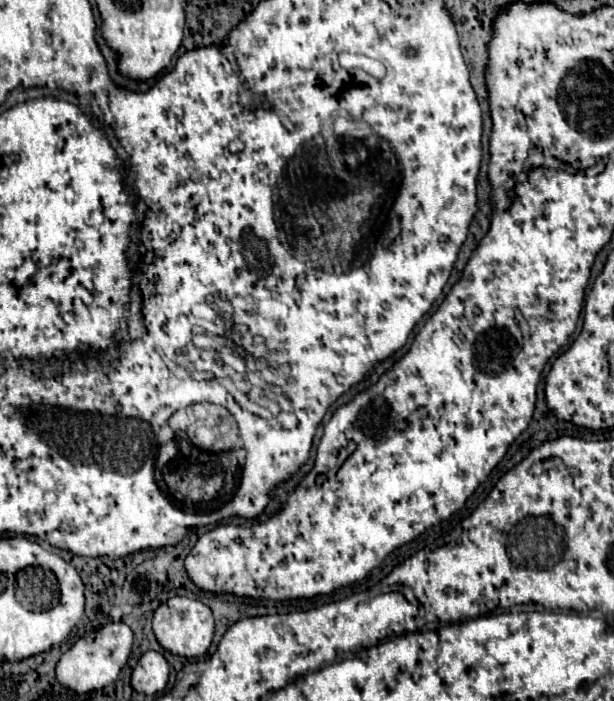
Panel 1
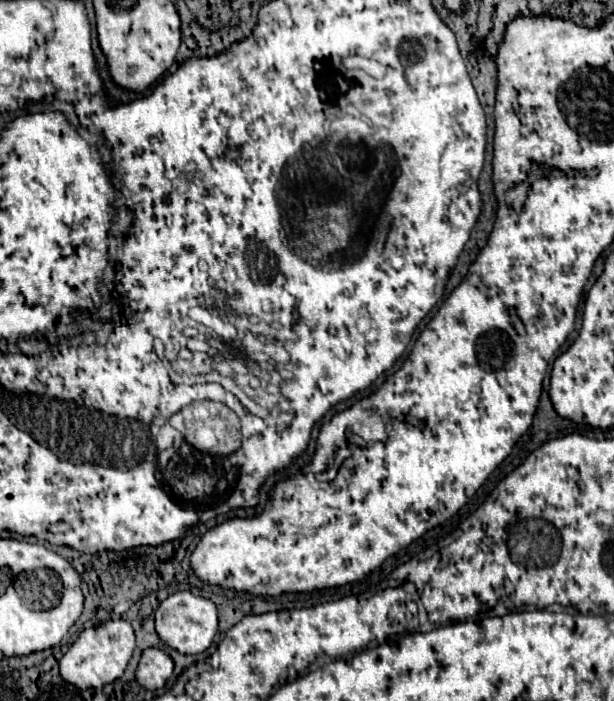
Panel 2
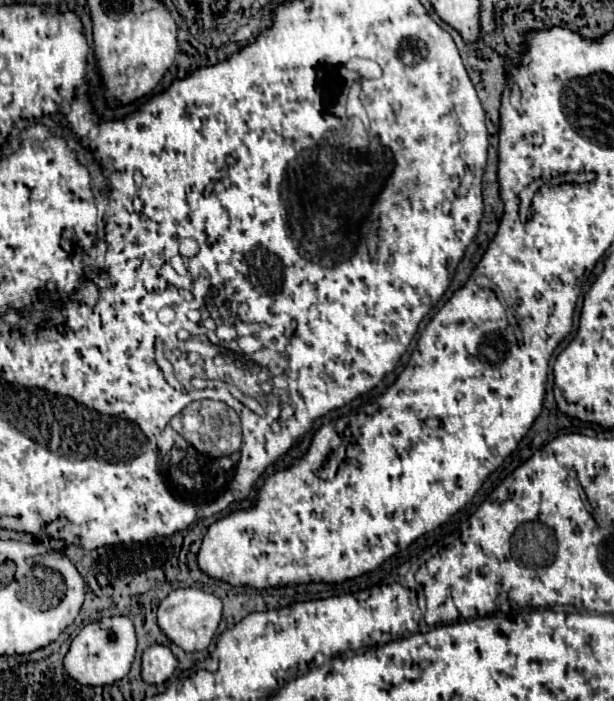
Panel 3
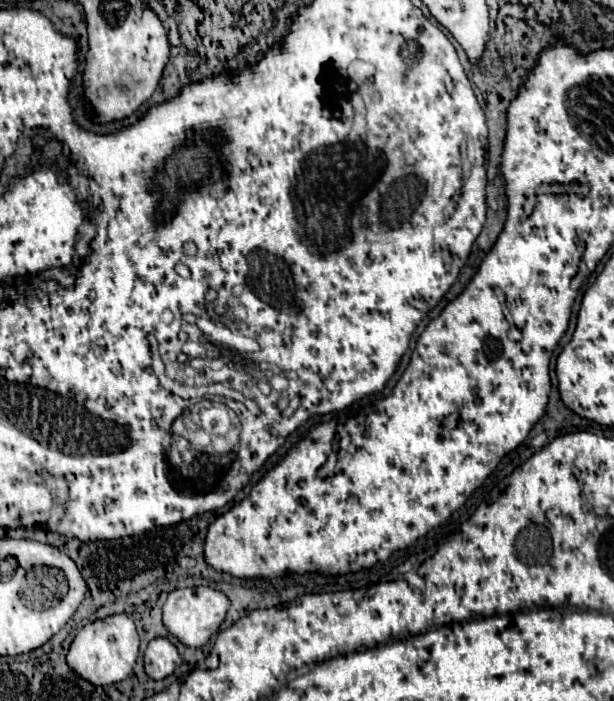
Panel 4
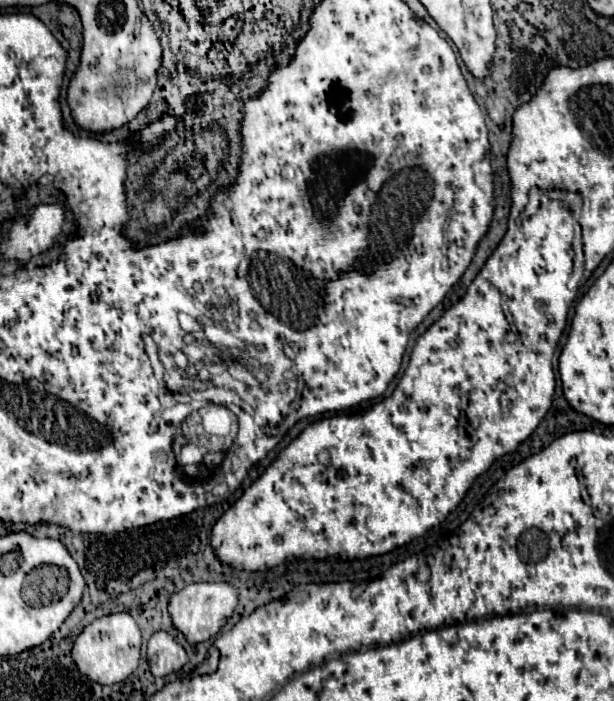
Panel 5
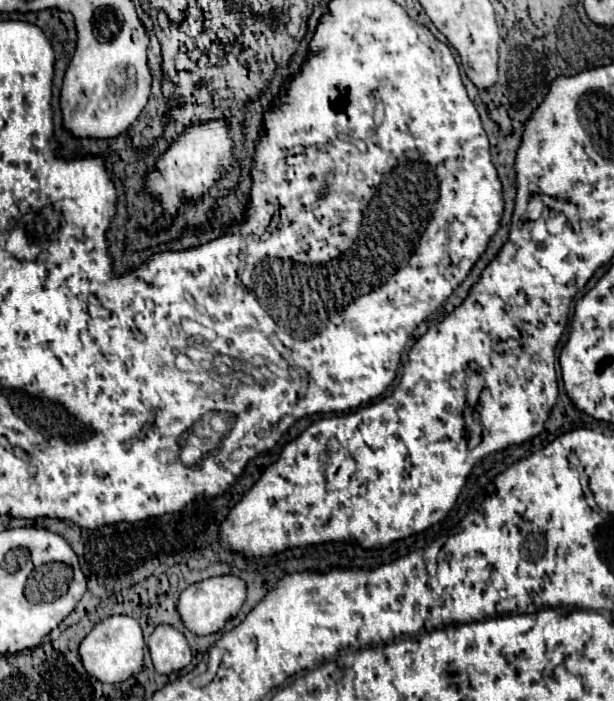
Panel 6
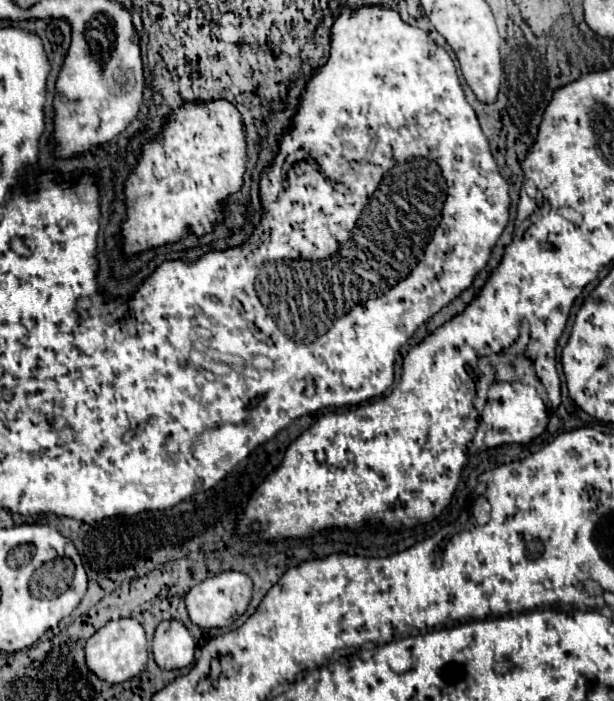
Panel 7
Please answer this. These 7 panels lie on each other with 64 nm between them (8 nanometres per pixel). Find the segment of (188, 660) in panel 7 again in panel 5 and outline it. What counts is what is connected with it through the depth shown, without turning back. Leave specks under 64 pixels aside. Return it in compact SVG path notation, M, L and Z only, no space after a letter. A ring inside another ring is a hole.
M166 632L152 634L152 638L148 642L146 658L150 664L152 676L168 676L168 674L180 670L188 662L184 648Z

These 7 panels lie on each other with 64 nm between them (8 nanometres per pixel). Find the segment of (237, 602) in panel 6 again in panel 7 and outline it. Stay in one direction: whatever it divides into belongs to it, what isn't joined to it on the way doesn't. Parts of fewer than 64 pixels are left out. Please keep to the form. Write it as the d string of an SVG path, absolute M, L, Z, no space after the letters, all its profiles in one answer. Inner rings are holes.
M222 572L192 586L184 600L186 600L186 612L188 612L190 622L208 632L212 628L230 626L238 616L244 614L246 606L250 604L250 598L252 598L252 580L246 574Z

